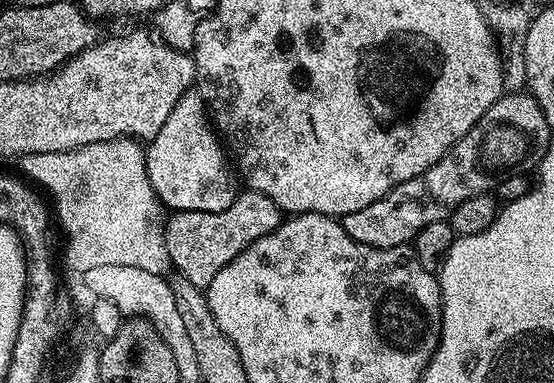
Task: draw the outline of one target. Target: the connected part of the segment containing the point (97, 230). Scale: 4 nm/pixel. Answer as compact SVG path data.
M121 138L77 148L71 157L72 168L76 172L63 172L56 165L56 160L58 156L55 152L31 152L19 157L18 164L21 168L19 171L29 181L35 182L49 197L52 195L56 199L54 212L58 217L59 227L61 224L65 234L68 235L68 249L64 252L65 262L77 274L83 274L94 266L119 265L136 266L164 276L170 268L168 248L162 243L158 232L152 229L152 223L156 220L156 211L161 211L162 205L157 200L156 191L148 177L148 157L141 141L135 138Z

